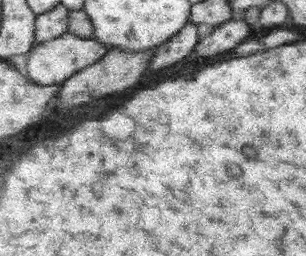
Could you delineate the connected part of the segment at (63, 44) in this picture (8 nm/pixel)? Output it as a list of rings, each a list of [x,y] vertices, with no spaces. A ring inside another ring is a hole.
[[[69,31],[60,38],[36,42],[27,60],[29,77],[41,86],[64,83],[72,75],[98,63],[111,49],[110,45],[96,39],[84,39]]]

